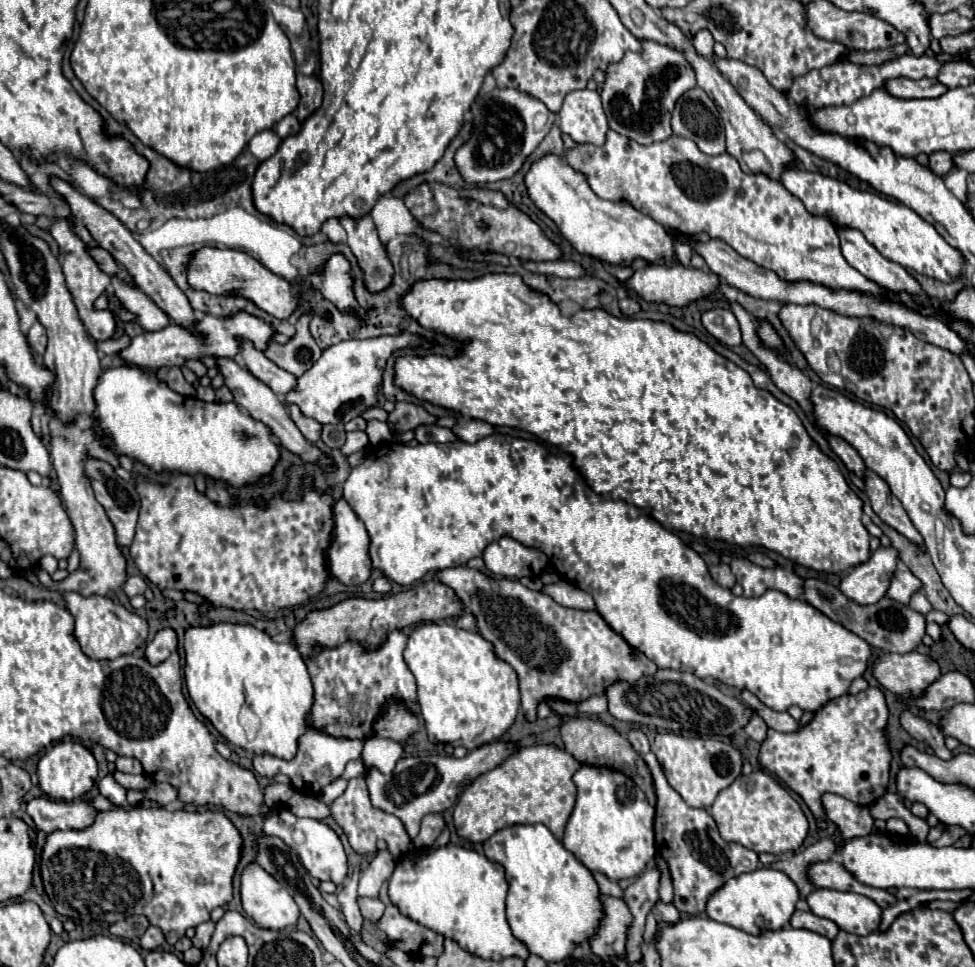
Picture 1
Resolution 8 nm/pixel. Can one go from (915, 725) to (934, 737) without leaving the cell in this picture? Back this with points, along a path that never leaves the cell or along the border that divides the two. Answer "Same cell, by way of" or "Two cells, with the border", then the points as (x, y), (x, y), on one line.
Same cell, by way of (924, 731)

